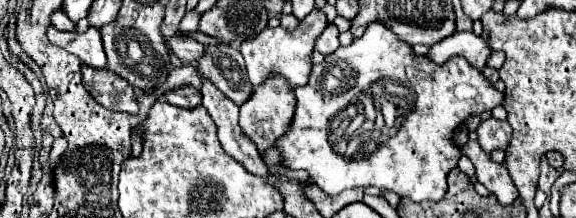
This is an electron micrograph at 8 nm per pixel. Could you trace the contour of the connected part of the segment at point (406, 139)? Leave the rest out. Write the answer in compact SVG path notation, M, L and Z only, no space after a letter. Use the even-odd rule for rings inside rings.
M371 23L363 37L355 39L349 47L339 47L335 53L327 55L323 63L315 65L307 85L295 87L295 97L297 107L293 121L287 133L273 145L281 153L281 163L285 167L305 169L327 195L337 195L349 187L375 185L413 201L439 201L445 195L445 177L457 167L461 157L461 149L453 141L455 127L469 115L491 111L503 103L503 93L489 83L483 71L469 67L465 59L453 57L447 65L437 67L427 57L417 57L407 43L399 41L397 35L381 23ZM365 113L377 113L373 125L367 121Z

